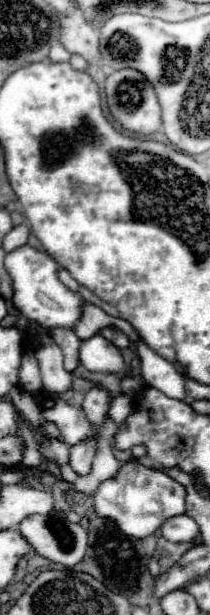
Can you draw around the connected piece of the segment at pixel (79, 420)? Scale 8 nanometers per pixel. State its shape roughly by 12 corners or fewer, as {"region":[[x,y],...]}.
{"region":[[56,395],[56,405],[42,409],[66,445],[78,445],[94,433],[82,409]]}

